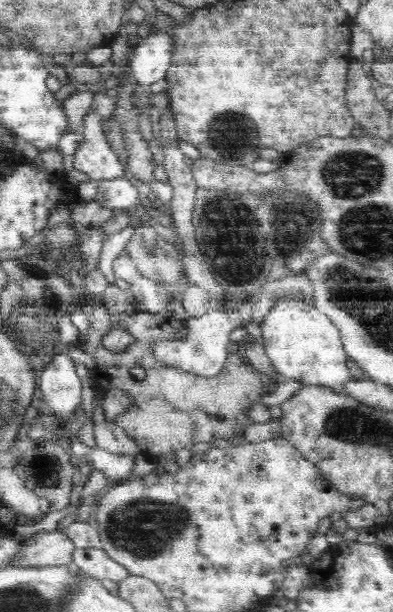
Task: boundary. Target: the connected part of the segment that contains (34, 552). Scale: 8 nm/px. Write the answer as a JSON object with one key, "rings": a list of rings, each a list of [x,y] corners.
{"rings":[[[55,529],[36,533],[28,540],[23,561],[18,566],[49,567],[70,565],[76,550],[74,539],[64,531]]]}

